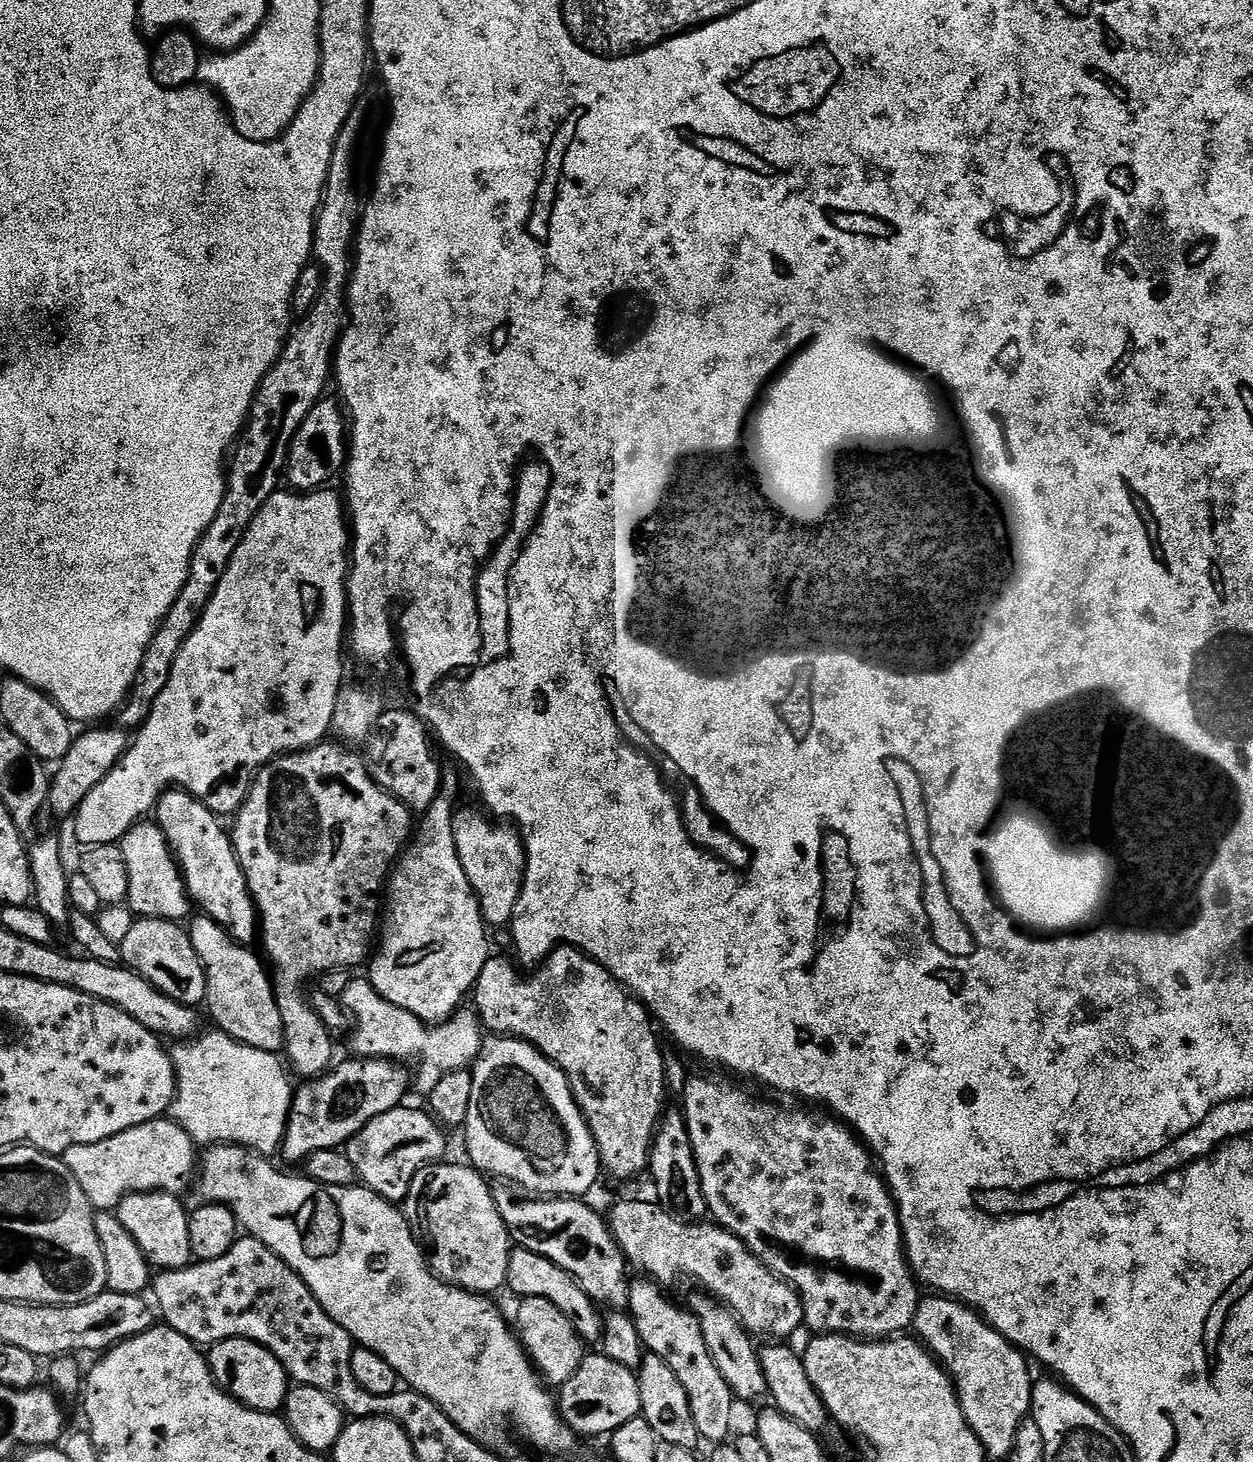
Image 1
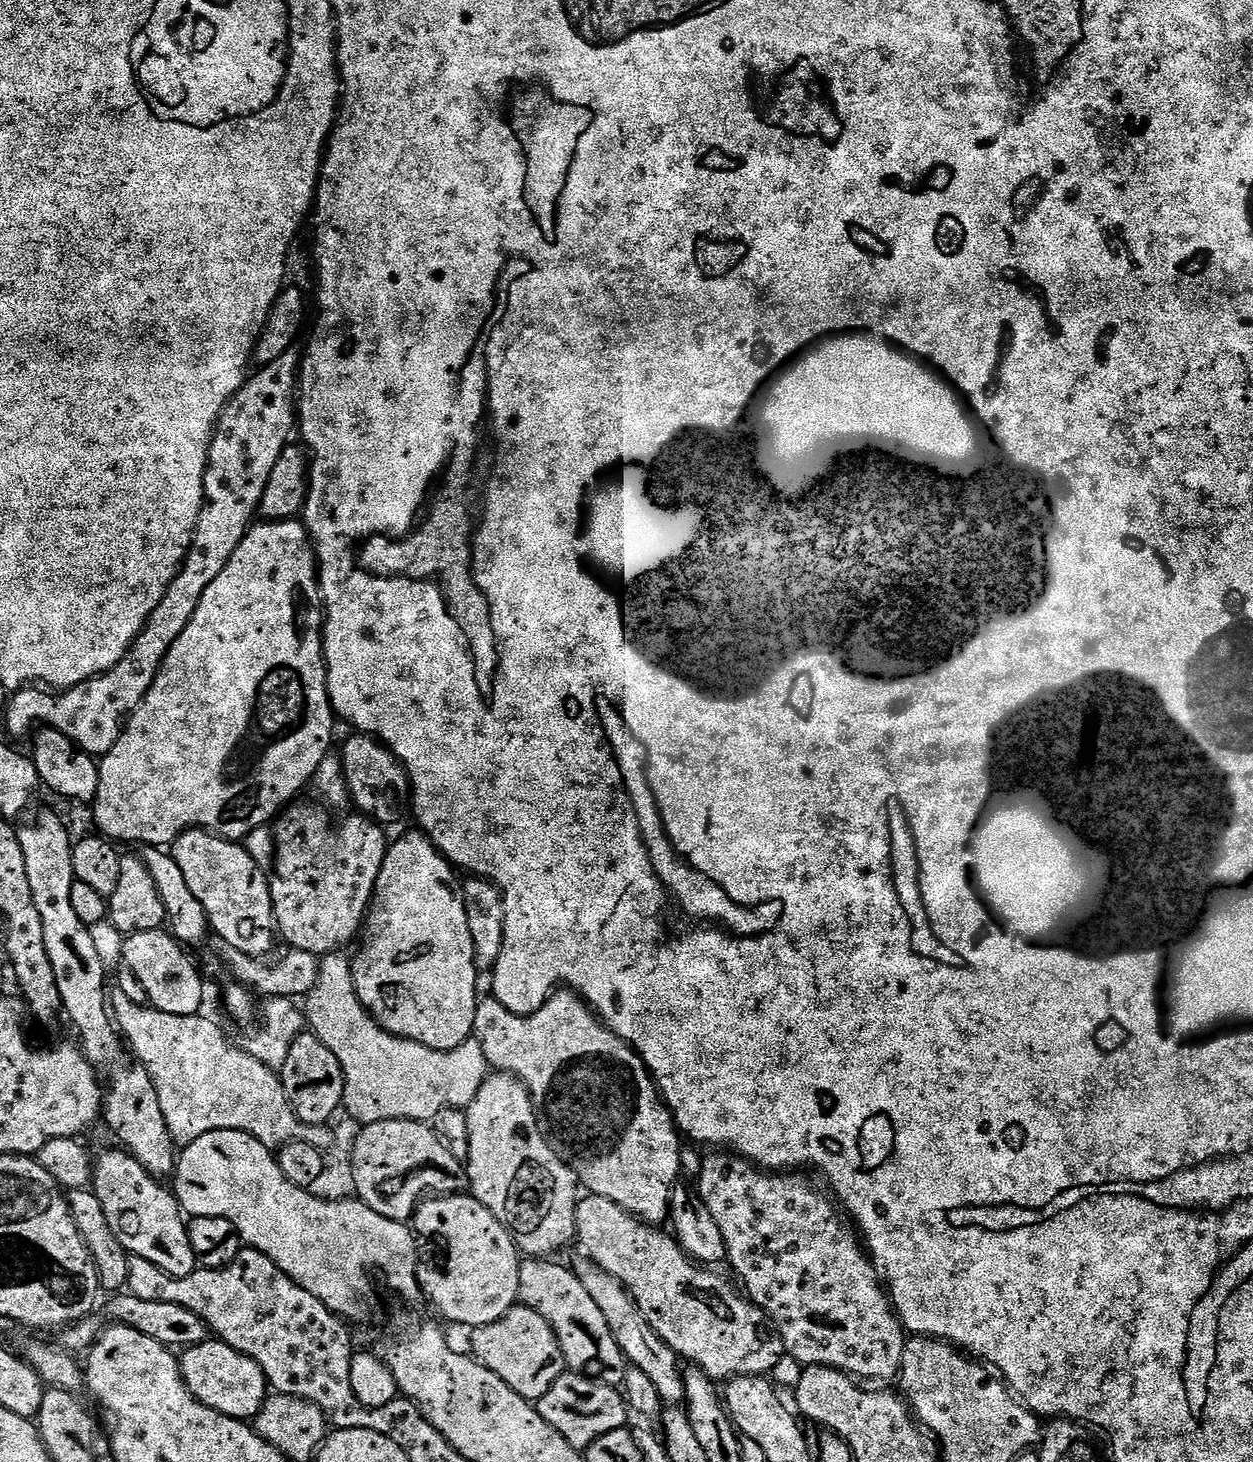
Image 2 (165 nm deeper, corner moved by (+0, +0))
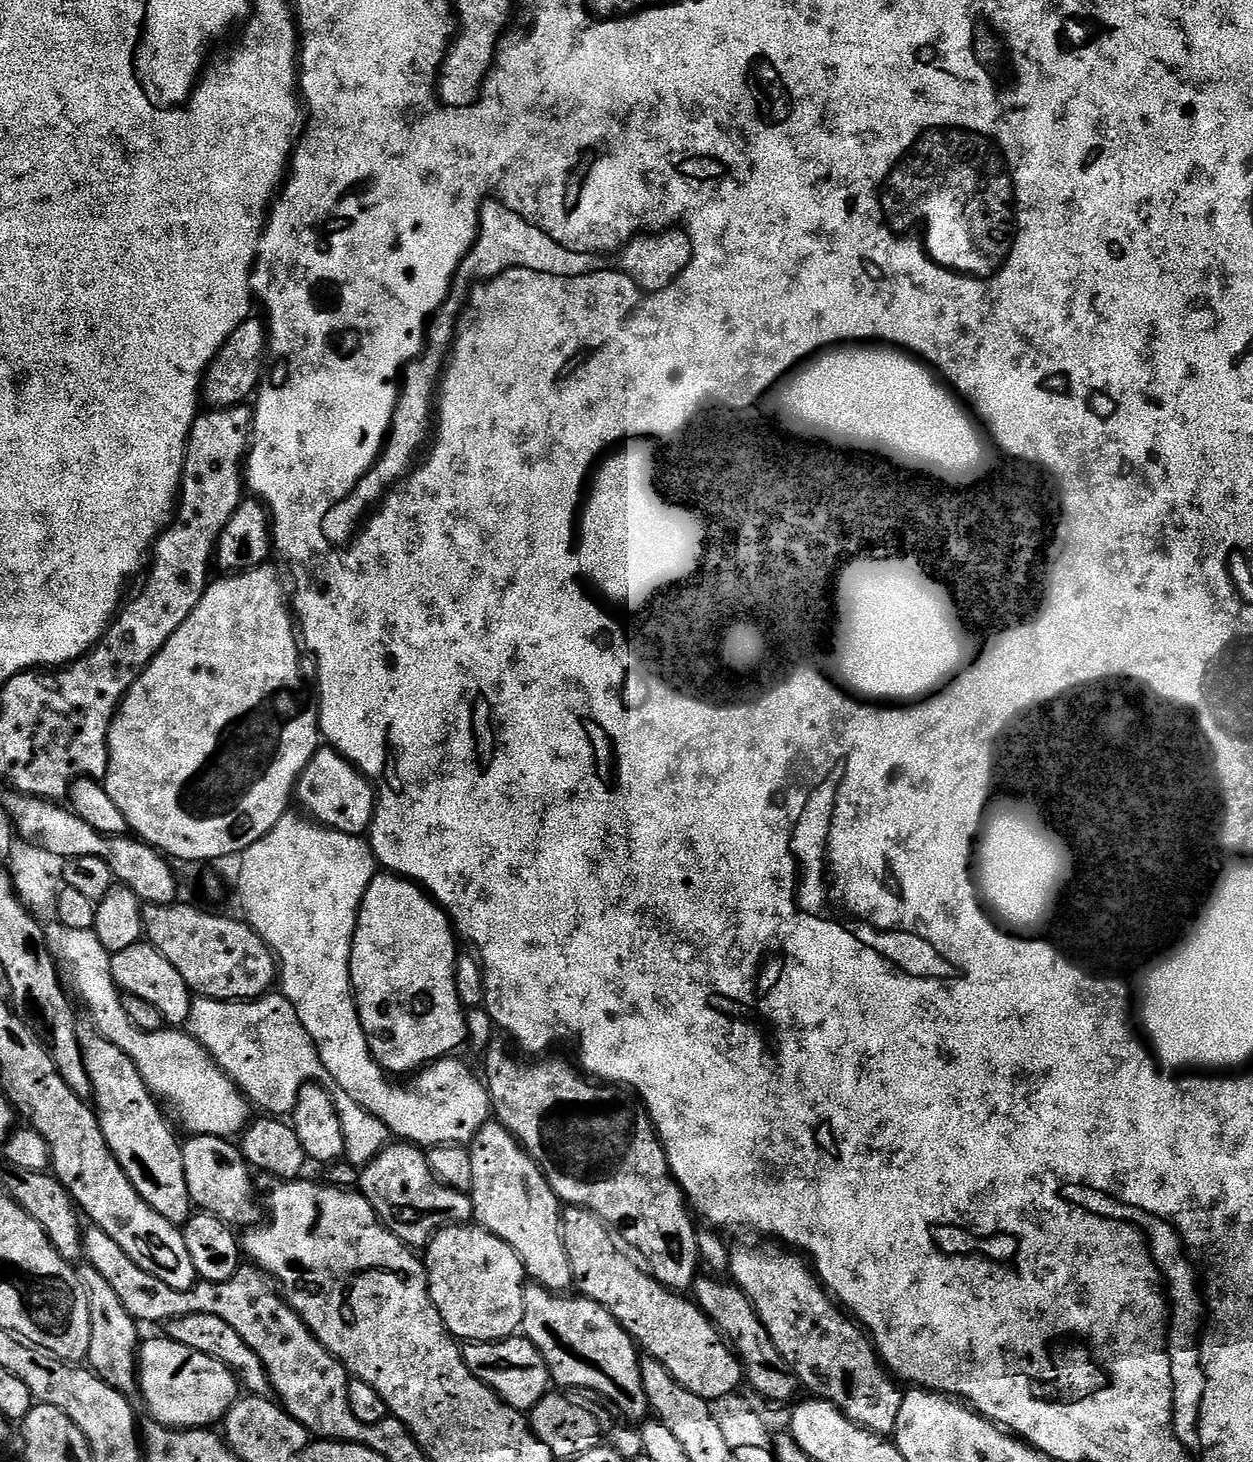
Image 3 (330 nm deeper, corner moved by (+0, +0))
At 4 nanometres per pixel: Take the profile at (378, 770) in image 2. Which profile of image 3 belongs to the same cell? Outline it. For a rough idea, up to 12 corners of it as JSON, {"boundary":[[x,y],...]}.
{"boundary":[[321,746],[294,796],[317,824],[364,836],[373,781]]}

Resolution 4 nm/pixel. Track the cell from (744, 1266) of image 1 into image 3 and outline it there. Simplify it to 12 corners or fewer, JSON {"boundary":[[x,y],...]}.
{"boundary":[[565,1207],[579,1295],[690,1394],[744,1366],[687,1295],[661,1286],[590,1209]]}

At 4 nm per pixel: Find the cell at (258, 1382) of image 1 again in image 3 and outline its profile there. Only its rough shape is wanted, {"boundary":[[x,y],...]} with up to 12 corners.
{"boundary":[[147,1340],[138,1386],[156,1418],[219,1425],[235,1374],[182,1342]]}

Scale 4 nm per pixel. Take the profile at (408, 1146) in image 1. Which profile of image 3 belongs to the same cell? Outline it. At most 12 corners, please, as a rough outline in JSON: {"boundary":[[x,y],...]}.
{"boundary":[[389,1143],[359,1176],[413,1249],[473,1219],[417,1145]]}

